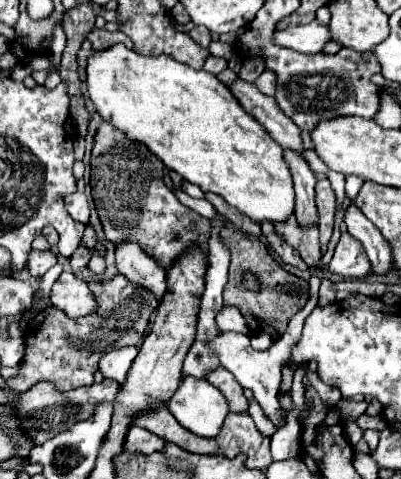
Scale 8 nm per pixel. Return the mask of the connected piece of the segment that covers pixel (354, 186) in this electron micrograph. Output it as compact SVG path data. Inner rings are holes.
M348 175L348 177L346 177L346 197L354 199L354 197L356 197L356 193L360 191L362 183L364 183L364 179L354 177L354 175Z

